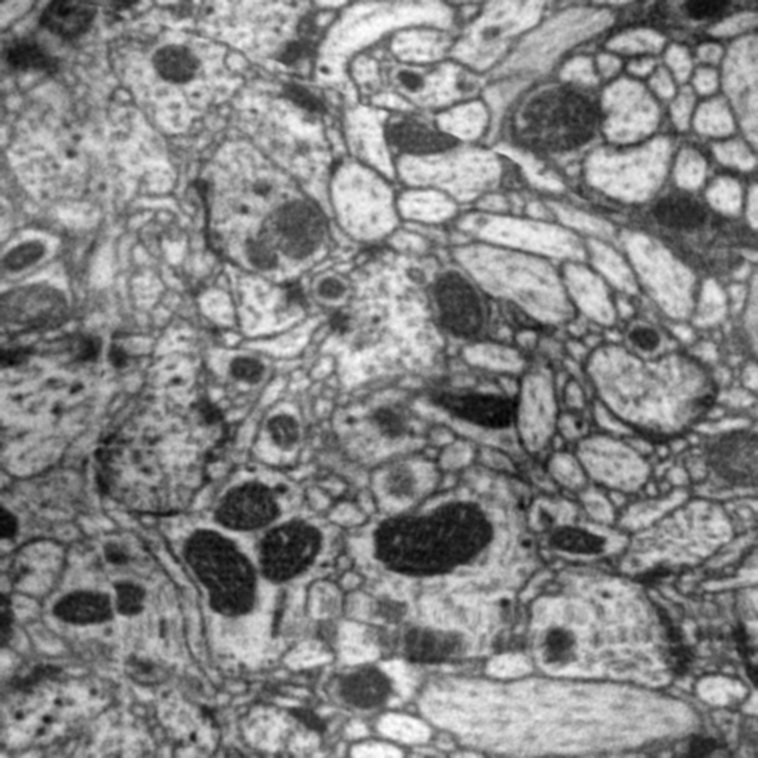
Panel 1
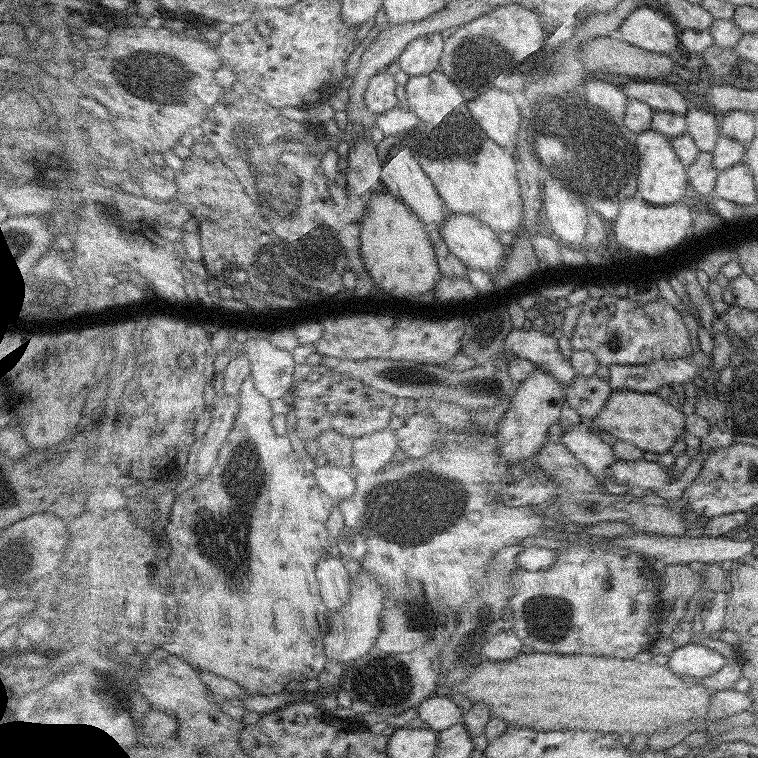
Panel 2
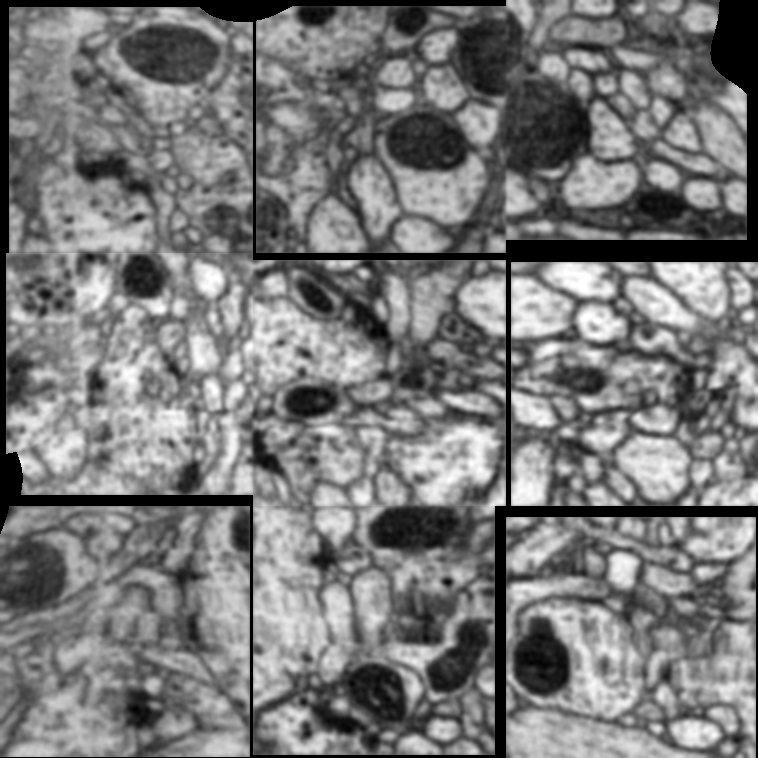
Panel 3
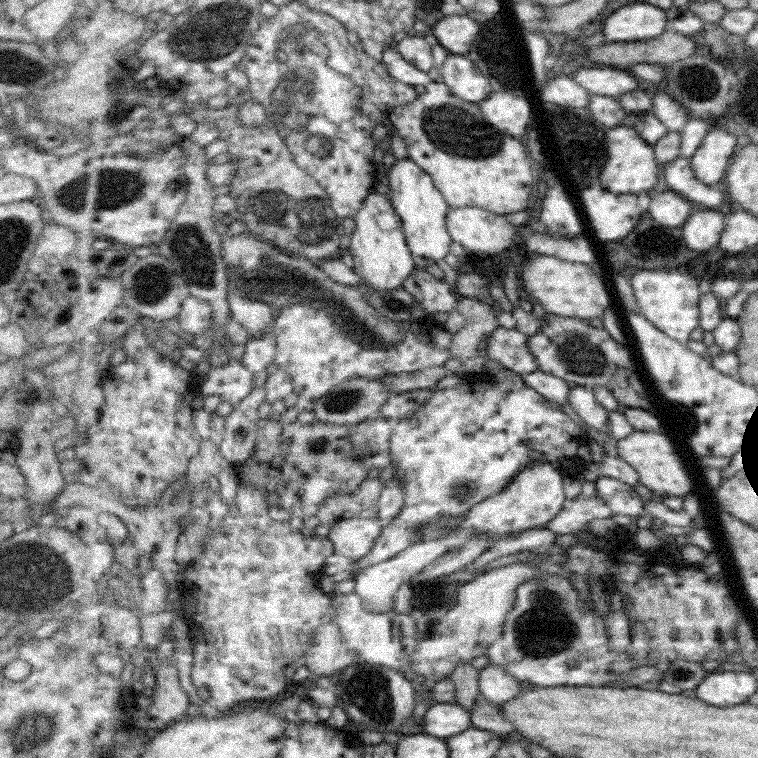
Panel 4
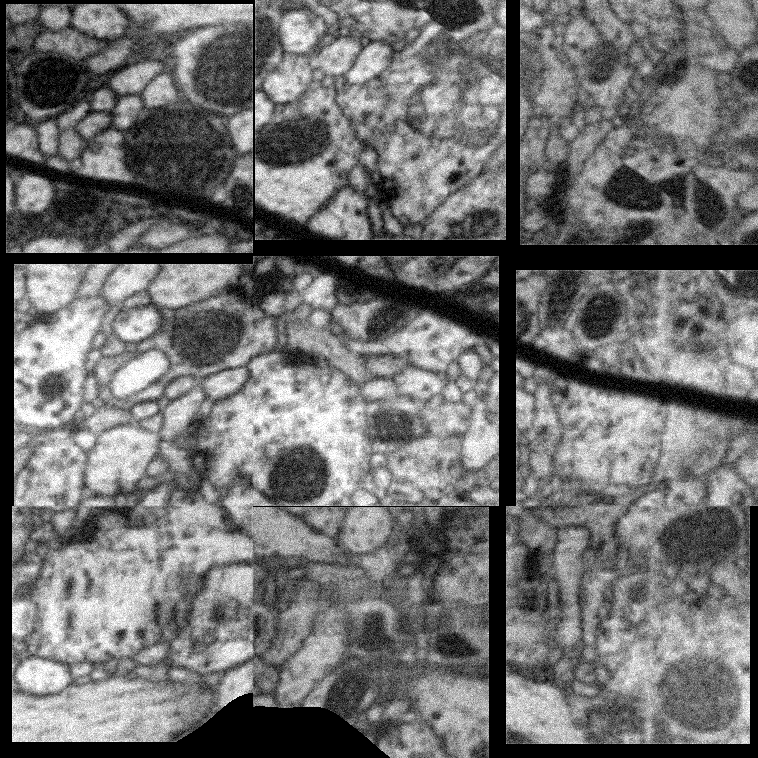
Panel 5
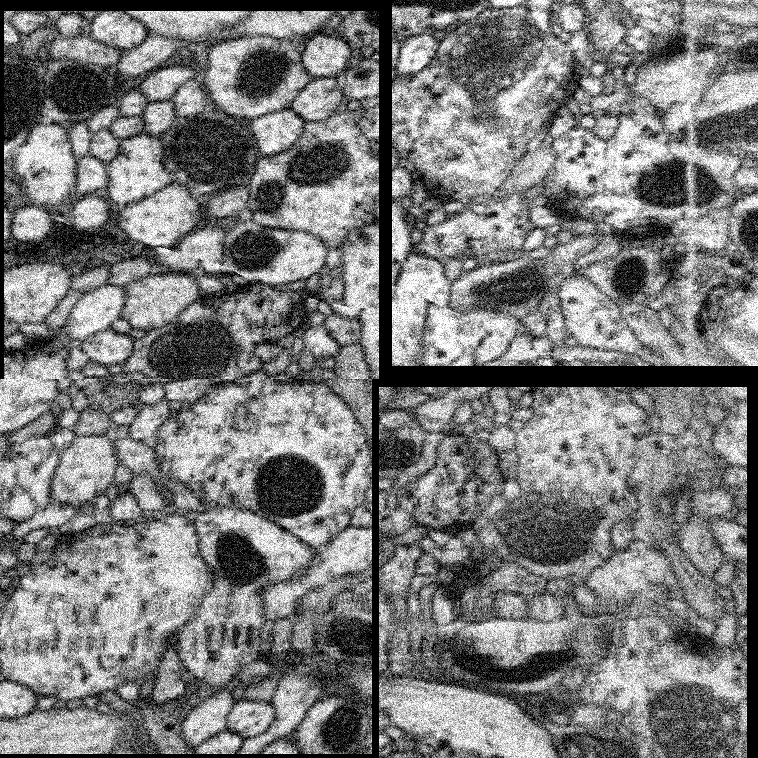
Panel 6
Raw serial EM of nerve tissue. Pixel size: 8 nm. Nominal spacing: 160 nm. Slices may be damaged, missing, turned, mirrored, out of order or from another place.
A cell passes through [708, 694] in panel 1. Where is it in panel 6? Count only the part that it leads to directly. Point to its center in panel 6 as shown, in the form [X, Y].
[5, 700]

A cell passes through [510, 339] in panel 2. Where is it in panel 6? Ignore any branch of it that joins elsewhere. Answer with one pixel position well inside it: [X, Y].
[149, 418]

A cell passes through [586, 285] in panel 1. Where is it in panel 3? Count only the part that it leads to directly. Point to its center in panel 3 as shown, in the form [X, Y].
[598, 323]

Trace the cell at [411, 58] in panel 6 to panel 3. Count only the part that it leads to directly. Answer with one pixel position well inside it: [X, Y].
[395, 101]

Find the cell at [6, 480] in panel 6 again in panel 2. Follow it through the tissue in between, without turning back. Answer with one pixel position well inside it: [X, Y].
[737, 480]

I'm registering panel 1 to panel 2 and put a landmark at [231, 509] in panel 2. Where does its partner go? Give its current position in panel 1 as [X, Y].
[236, 545]

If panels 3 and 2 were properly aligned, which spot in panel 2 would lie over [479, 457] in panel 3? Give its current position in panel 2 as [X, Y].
[483, 434]

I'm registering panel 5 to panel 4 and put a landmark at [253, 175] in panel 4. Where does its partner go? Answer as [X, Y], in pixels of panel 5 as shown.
[527, 192]

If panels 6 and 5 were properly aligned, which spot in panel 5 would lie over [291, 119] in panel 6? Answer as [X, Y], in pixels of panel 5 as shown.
[260, 101]

